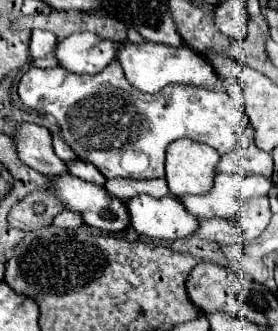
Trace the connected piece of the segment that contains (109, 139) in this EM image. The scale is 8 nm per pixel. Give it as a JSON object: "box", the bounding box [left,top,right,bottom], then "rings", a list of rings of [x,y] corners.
{"box":[18,61,250,179],"rings":[[[112,61],[98,75],[72,75],[60,67],[52,69],[28,69],[18,83],[18,97],[30,111],[40,111],[56,117],[64,141],[72,147],[78,159],[88,161],[100,169],[106,179],[128,177],[128,179],[160,179],[164,177],[166,147],[174,139],[196,139],[214,147],[220,155],[226,155],[236,145],[242,131],[250,125],[244,109],[230,109],[224,105],[222,95],[212,89],[194,85],[168,85],[158,93],[136,91],[124,77],[118,61]]]}

